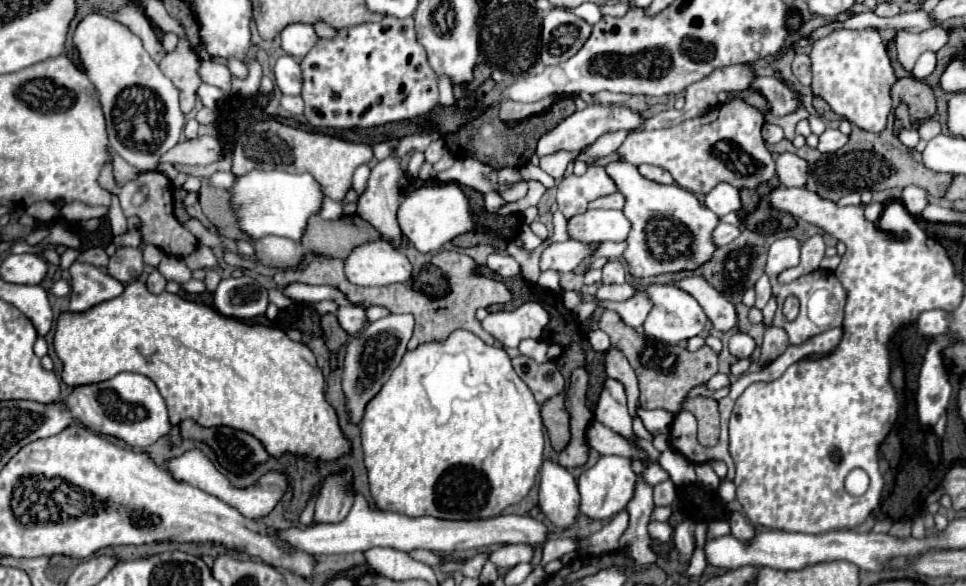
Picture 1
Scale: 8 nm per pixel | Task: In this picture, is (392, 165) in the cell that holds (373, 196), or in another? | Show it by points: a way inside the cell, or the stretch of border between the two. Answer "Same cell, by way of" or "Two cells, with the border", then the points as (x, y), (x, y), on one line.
Same cell, by way of (389, 179)

